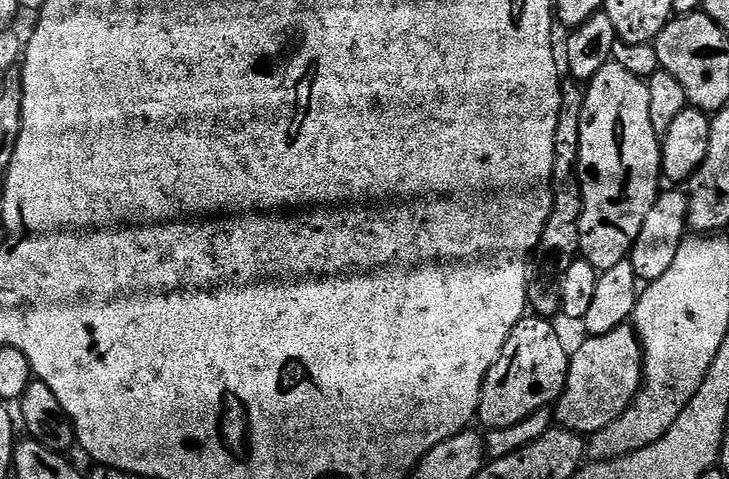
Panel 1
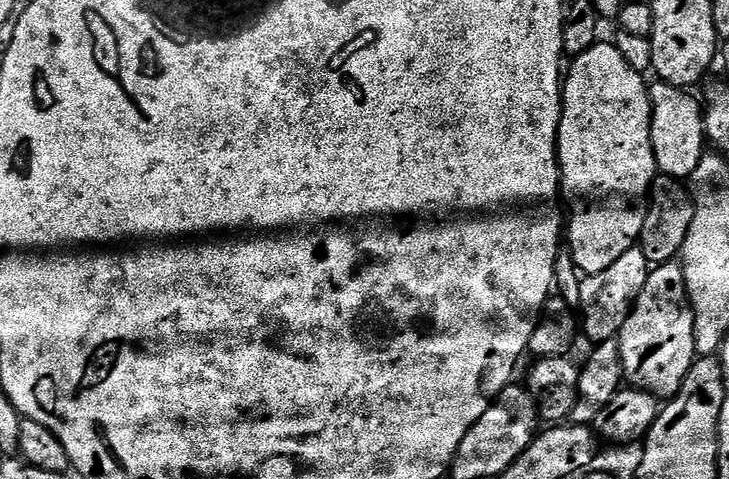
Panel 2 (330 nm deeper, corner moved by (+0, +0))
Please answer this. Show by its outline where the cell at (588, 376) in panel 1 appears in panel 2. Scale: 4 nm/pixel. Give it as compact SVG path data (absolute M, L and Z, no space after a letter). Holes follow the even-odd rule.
M683 263L658 264L649 271L646 286L642 286L642 294L638 294L636 305L626 318L618 339L624 379L631 387L643 388L657 398L678 394L698 355L694 346L694 314L686 290Z

